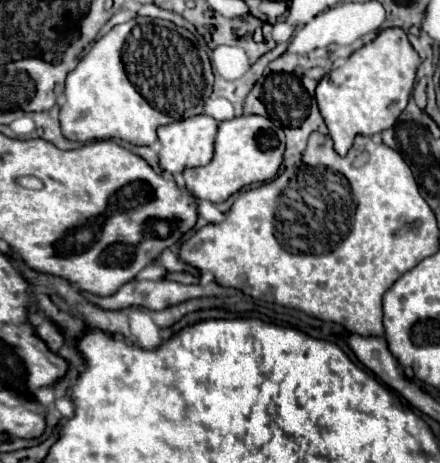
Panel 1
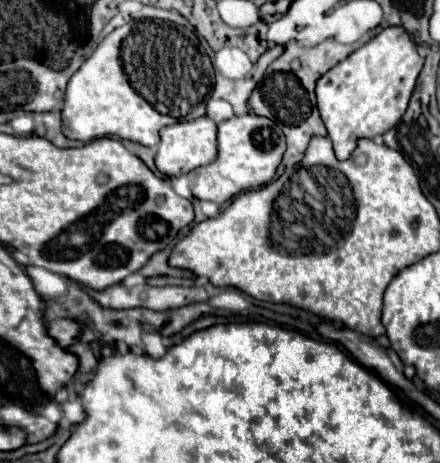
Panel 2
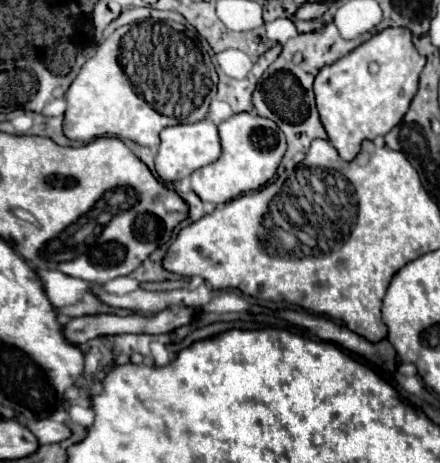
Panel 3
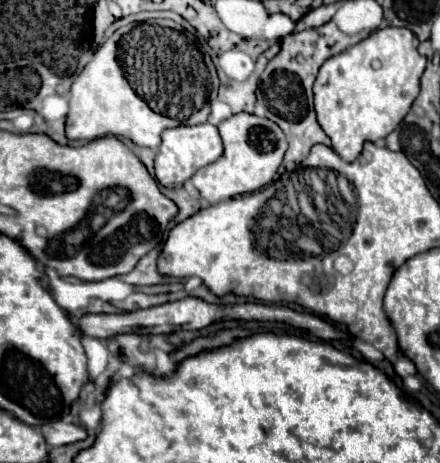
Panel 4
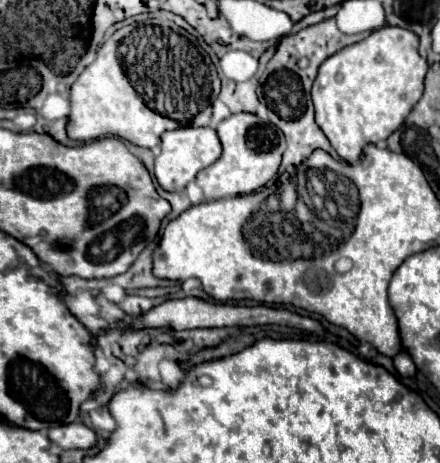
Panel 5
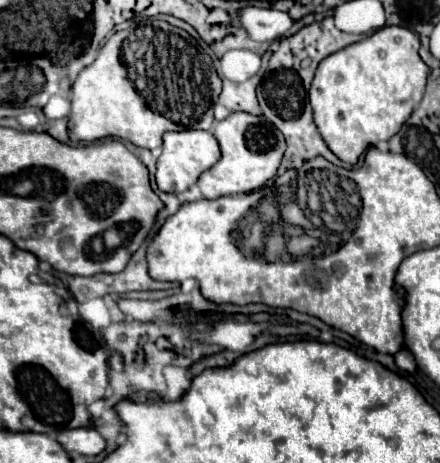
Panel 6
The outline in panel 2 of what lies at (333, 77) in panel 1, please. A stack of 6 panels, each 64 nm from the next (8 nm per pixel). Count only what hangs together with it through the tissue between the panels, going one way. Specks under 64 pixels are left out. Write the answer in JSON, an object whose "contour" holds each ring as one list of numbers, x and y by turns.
{"contour":[[388,26,318,78,318,110,338,160,348,160,360,138,374,138,400,122,422,66,424,58,416,52,410,34,402,26]]}

